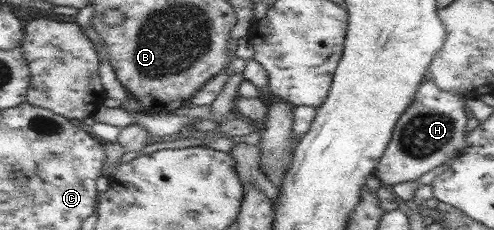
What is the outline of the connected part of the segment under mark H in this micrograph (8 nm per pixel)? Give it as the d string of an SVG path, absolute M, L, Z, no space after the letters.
M428 75L419 86L417 93L411 105L401 115L401 118L395 124L393 129L393 138L388 143L387 150L384 152L383 158L376 166L375 175L381 180L381 185L385 187L393 187L397 183L406 183L420 180L422 175L436 167L454 159L464 147L464 141L467 135L468 118L465 113L467 107L465 105L465 97L453 91L441 91L435 81Z

